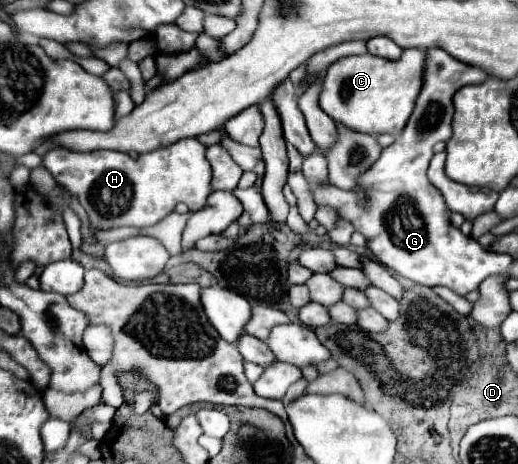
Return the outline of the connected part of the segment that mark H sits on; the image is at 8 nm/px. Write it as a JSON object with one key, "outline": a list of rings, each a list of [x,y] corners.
{"outline":[[[196,138],[178,140],[166,148],[140,154],[138,158],[112,150],[70,152],[64,148],[52,148],[44,154],[44,168],[58,184],[78,198],[92,228],[146,228],[174,212],[178,202],[184,202],[190,210],[200,210],[206,204],[206,198],[212,194],[212,170],[204,152],[206,146]]]}

